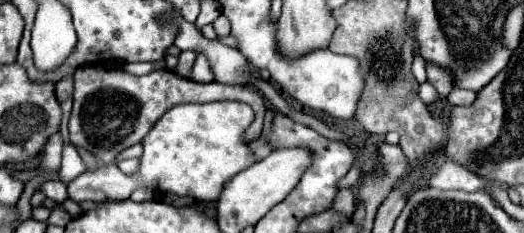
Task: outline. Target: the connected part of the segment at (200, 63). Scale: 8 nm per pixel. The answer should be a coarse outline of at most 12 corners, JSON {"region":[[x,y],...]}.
{"region":[[198,53],[190,78],[197,82],[213,81],[207,59]]}

